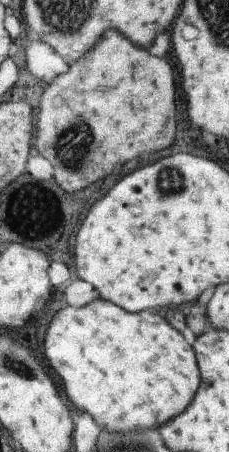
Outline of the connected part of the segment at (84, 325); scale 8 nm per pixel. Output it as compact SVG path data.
M97 299L89 304L87 308L71 308L71 306L69 308L63 308L57 316L53 316L44 336L44 353L47 362L61 376L61 380L65 384L63 390L69 394L69 398L73 400L73 404L77 408L89 412L101 428L107 428L109 432L113 432L115 435L121 433L123 436L125 433L135 431L159 430L176 416L182 415L186 411L186 408L191 406L191 403L196 399L197 391L202 383L200 364L198 363L194 346L191 346L191 343L187 342L185 335L171 325L168 320L165 320L165 317L161 318L161 316L153 313L154 311L132 313L121 308L118 304L113 304L111 301Z

